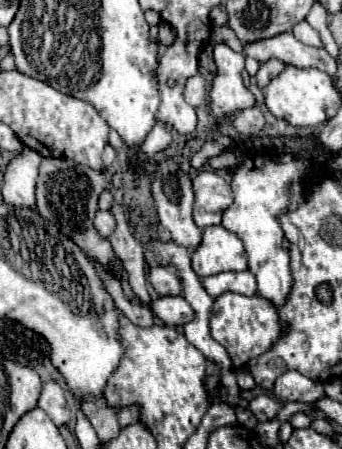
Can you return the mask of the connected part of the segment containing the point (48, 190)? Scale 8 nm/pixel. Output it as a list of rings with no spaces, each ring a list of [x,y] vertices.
[[[45,157],[41,161],[39,169],[41,169],[39,179],[37,179],[37,209],[39,209],[39,213],[45,219],[49,219],[53,225],[57,225],[63,235],[71,237],[85,251],[85,255],[89,259],[91,257],[99,259],[107,271],[111,271],[109,263],[115,263],[115,267],[121,269],[121,261],[113,253],[111,243],[105,237],[101,237],[93,227],[97,199],[99,199],[101,191],[105,189],[103,173],[93,171],[91,167],[73,163],[69,159],[53,159],[53,157]]]

